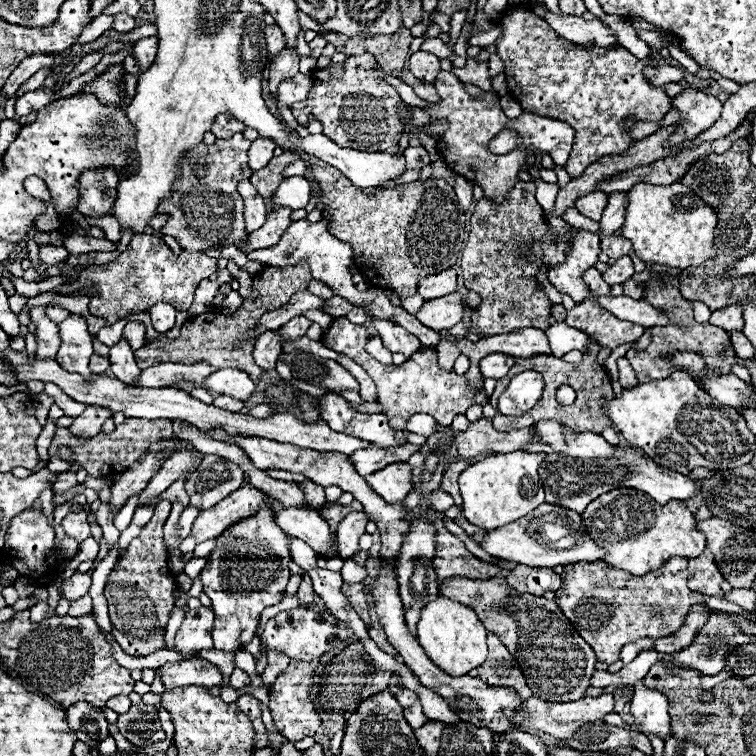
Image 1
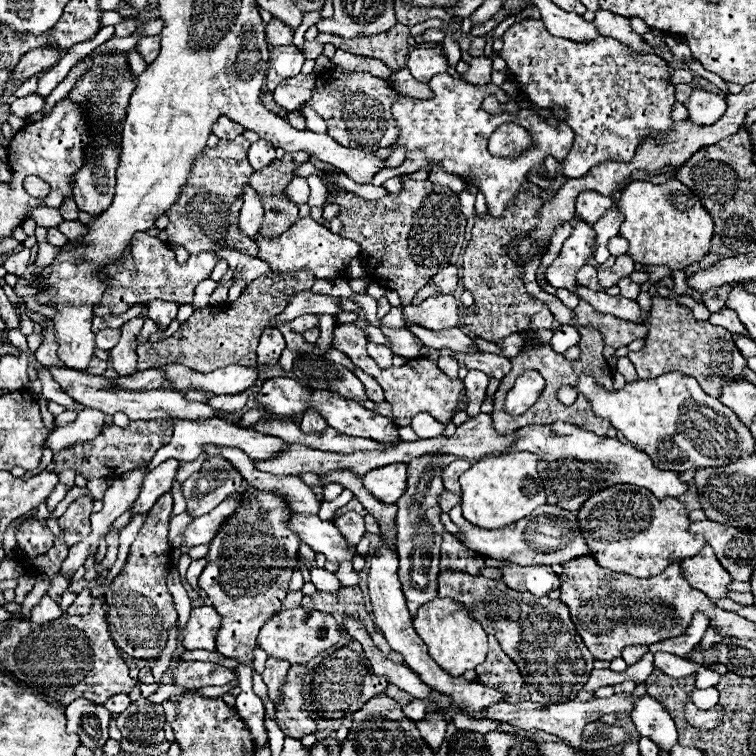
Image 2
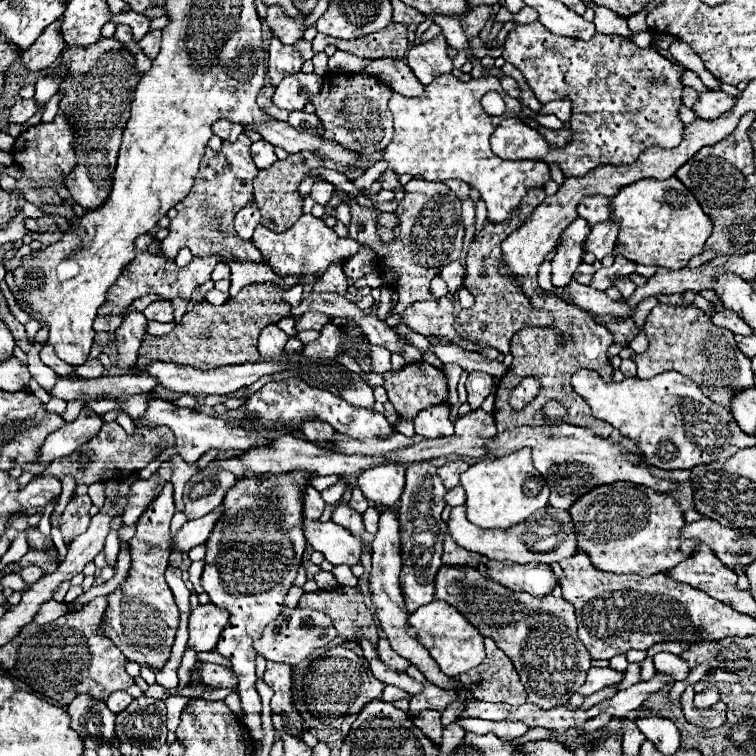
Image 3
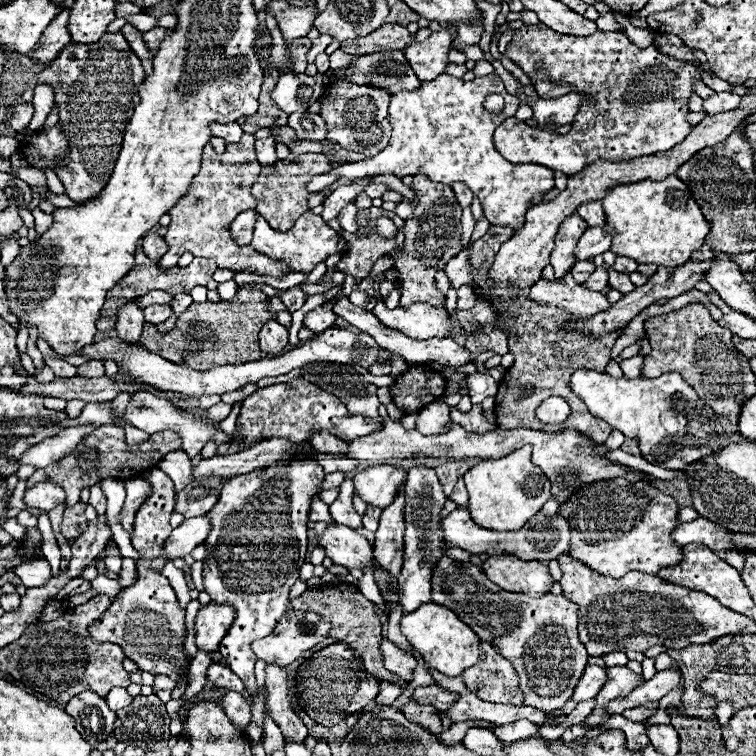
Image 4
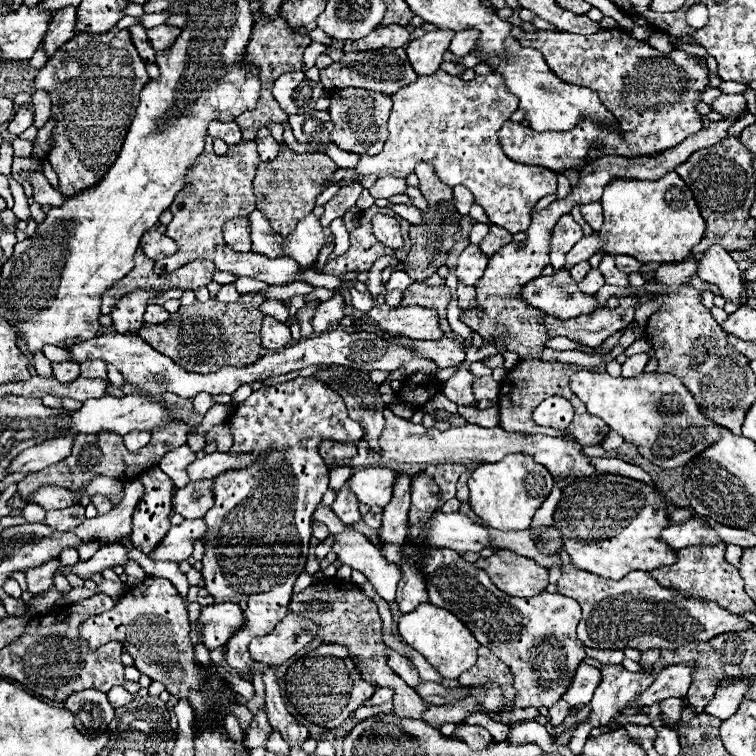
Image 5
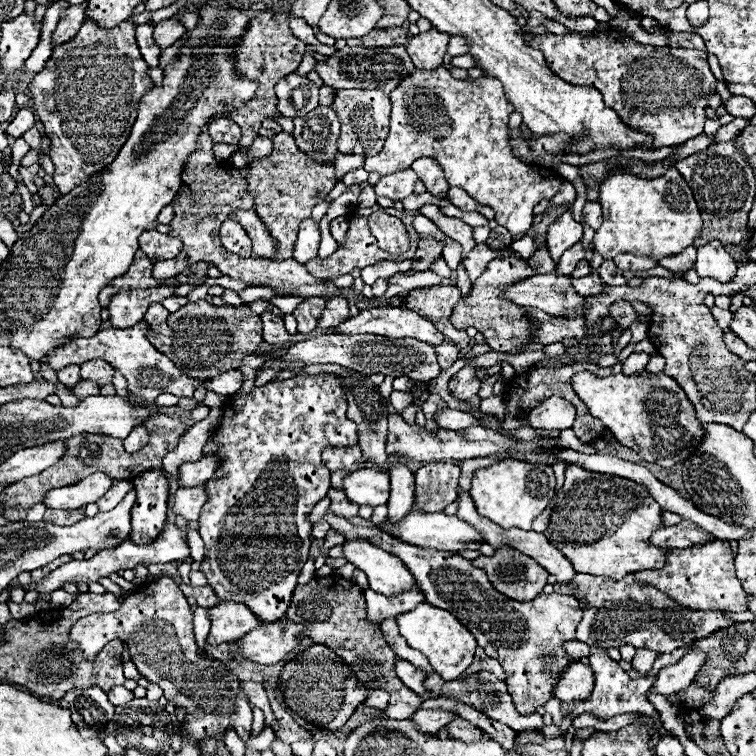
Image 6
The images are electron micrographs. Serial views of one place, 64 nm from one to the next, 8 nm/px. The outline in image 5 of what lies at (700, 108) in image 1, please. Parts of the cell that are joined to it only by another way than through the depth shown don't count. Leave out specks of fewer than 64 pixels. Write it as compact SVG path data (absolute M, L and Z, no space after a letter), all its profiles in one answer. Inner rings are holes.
M720 94L714 102L710 102L712 112L718 114L736 114L736 112L746 112L746 100L742 94Z

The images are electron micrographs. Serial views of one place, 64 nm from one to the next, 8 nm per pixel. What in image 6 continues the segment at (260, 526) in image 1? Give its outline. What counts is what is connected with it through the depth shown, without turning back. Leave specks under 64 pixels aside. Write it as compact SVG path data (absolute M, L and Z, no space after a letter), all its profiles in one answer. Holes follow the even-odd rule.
M316 374L316 376L294 376L290 380L280 380L280 382L268 382L266 386L254 388L248 396L244 398L228 398L228 402L224 404L224 414L220 420L220 426L214 432L214 444L222 444L220 450L216 450L216 454L224 456L218 472L206 482L206 492L208 492L208 504L204 506L204 512L198 518L198 532L206 544L206 556L202 560L202 572L208 578L210 588L216 592L216 596L220 600L240 600L244 602L252 614L262 622L262 626L274 624L276 620L280 620L290 604L290 596L296 588L296 578L304 566L304 562L308 560L308 550L310 550L310 532L312 532L312 522L308 520L312 508L328 494L330 488L330 472L328 468L324 468L322 460L320 460L320 452L326 446L354 446L358 444L358 426L356 422L346 418L346 398L340 386L340 380L334 374Z

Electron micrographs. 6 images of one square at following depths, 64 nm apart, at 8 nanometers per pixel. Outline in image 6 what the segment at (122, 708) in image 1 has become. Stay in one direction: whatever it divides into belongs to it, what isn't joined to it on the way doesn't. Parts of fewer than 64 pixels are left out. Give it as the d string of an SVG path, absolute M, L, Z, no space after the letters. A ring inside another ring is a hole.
M116 686L116 688L112 688L112 690L108 692L108 698L112 700L114 706L120 706L120 704L130 702L130 700L134 698L134 694L132 694L130 690L126 690L124 686Z

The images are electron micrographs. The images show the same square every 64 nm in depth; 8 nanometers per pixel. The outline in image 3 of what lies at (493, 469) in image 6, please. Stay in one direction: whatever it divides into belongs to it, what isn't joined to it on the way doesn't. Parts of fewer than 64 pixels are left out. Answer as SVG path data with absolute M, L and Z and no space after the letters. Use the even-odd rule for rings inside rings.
M528 448L502 458L484 458L482 462L462 472L460 484L466 490L466 518L480 528L516 526L532 516L538 508L544 508L550 494L544 478L532 464Z

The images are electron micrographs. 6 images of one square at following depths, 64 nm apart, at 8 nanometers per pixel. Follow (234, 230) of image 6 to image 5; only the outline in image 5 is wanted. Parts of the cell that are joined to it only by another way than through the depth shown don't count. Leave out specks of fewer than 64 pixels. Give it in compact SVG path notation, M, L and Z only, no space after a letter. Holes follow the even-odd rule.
M238 216L224 224L224 240L230 248L236 248L236 252L248 252L250 250L250 220L248 216Z

